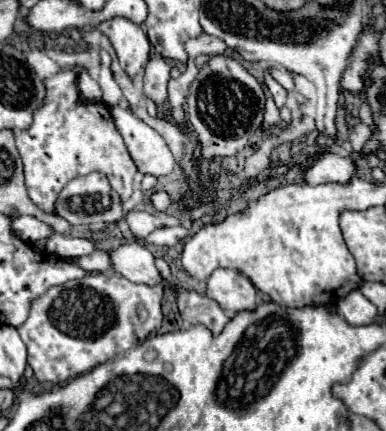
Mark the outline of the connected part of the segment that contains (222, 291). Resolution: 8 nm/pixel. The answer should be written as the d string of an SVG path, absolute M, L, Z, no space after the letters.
M214 270L208 278L206 294L214 298L226 310L228 316L234 316L236 312L244 310L256 310L260 306L260 298L254 284L242 272L236 270Z

